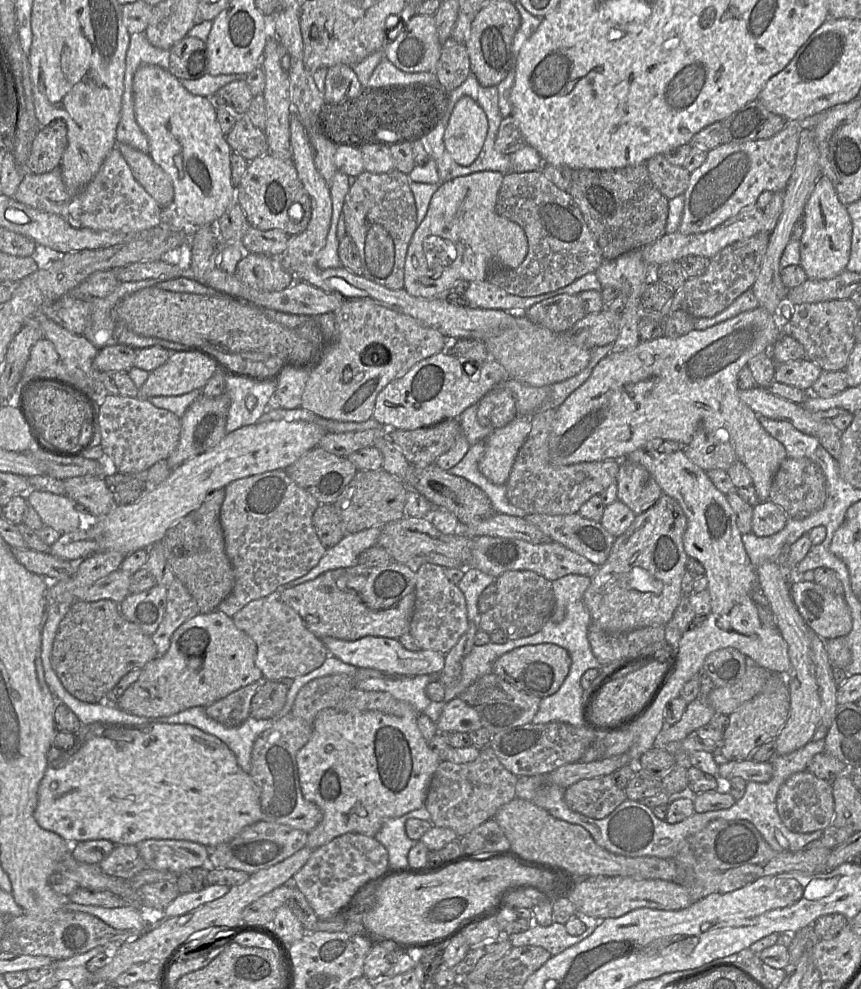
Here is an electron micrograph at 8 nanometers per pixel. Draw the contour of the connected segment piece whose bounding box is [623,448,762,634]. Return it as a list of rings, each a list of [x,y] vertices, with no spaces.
[[[641,448],[631,452],[623,460],[644,467],[653,476],[662,492],[675,499],[681,506],[687,518],[687,528],[683,537],[684,550],[688,557],[700,562],[705,569],[711,611],[719,621],[719,625],[740,634],[755,633],[762,627],[758,609],[751,598],[753,590],[758,588],[758,576],[745,550],[735,512],[727,501],[726,495],[714,486],[706,471],[691,462],[683,450],[665,453],[654,449]]]

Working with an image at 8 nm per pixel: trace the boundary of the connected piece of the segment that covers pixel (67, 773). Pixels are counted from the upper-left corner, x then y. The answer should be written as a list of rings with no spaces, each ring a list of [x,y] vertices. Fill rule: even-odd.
[[[93,723],[82,726],[76,734],[77,743],[69,751],[63,752],[53,762],[48,763],[38,788],[38,802],[34,811],[34,818],[42,829],[59,835],[70,844],[87,840],[109,840],[114,845],[136,845],[147,839],[168,839],[192,841],[209,849],[230,841],[245,827],[262,820],[258,787],[250,774],[239,767],[234,753],[217,737],[189,724],[151,723],[123,727],[112,727],[110,724]]]

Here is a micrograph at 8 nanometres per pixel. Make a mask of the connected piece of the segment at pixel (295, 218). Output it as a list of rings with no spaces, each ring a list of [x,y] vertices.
[[[271,153],[248,163],[240,184],[235,188],[235,201],[243,209],[250,227],[262,231],[277,229],[288,236],[302,233],[312,215],[311,198],[298,177],[293,161]]]

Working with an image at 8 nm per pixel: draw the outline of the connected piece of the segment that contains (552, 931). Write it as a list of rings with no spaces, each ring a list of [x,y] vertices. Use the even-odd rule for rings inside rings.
[[[587,920],[586,931],[575,936],[568,934],[564,924],[554,921],[549,926],[534,924],[528,930],[511,934],[506,939],[513,947],[527,945],[540,946],[554,956],[591,935],[598,922]]]

